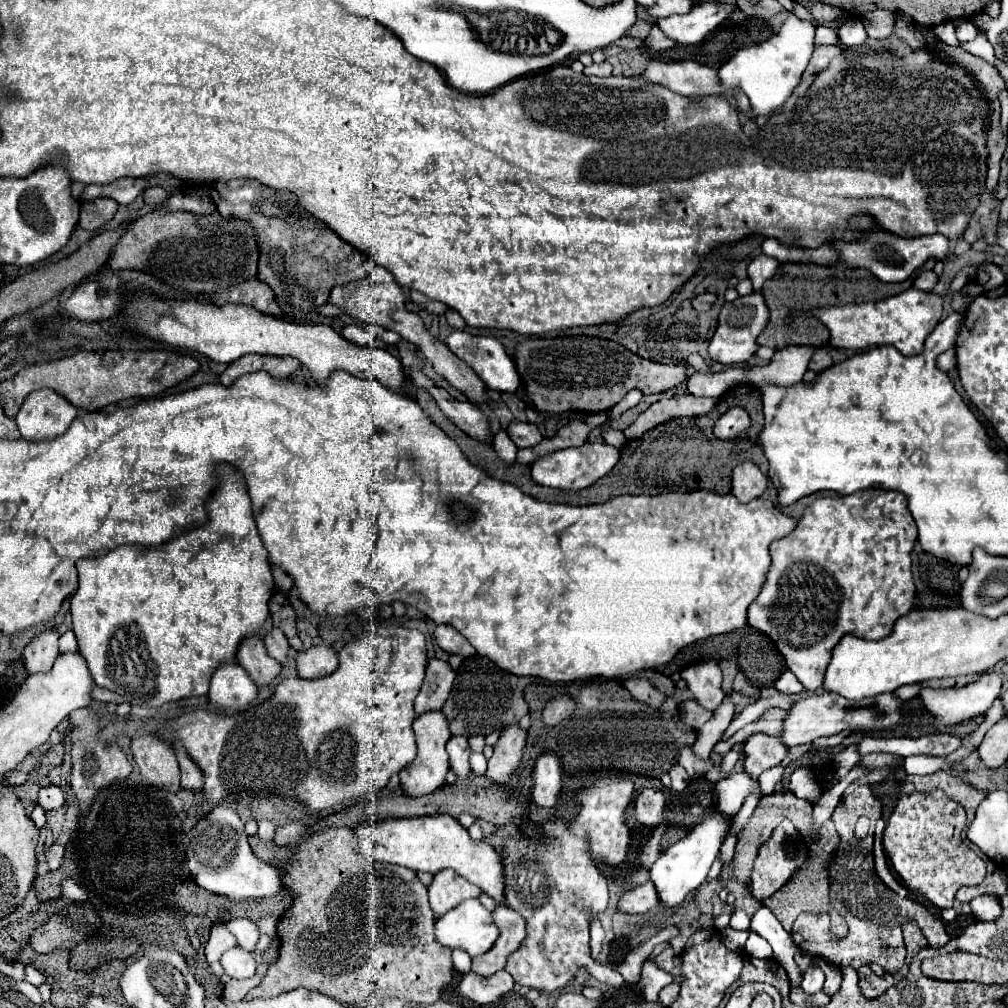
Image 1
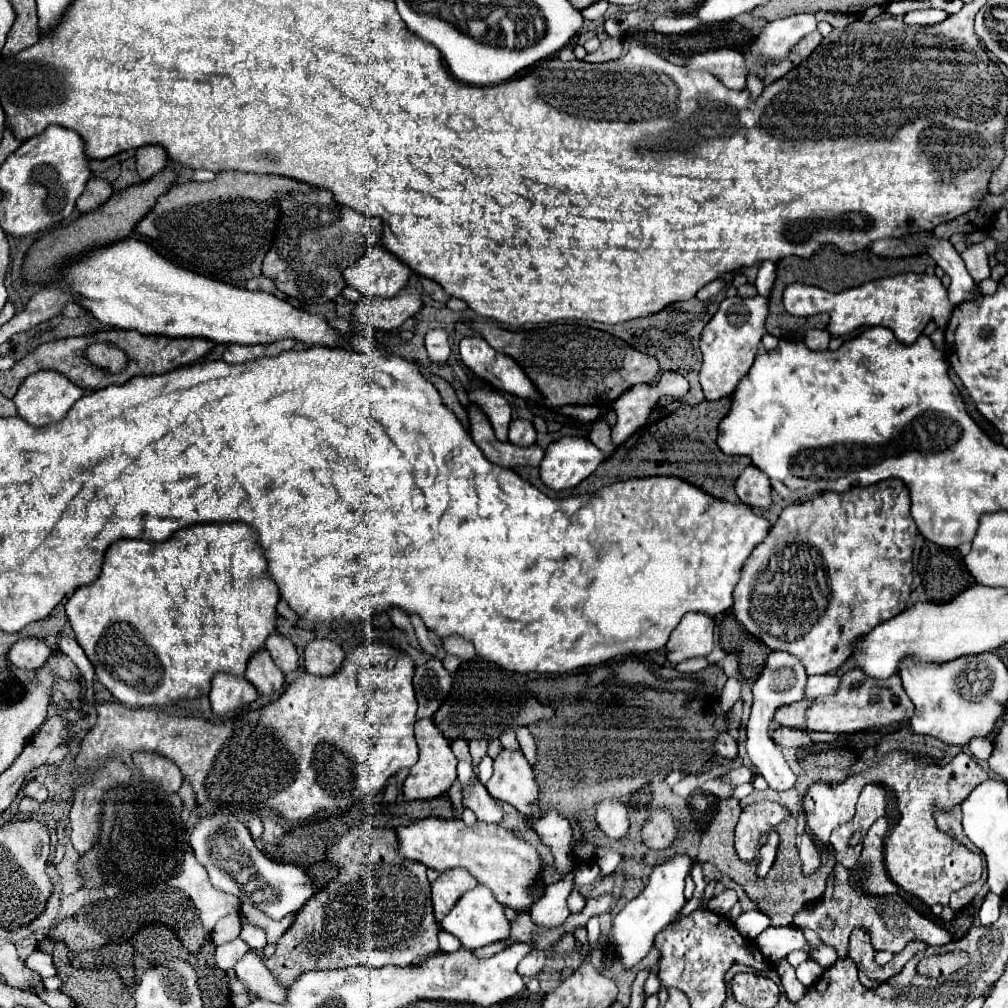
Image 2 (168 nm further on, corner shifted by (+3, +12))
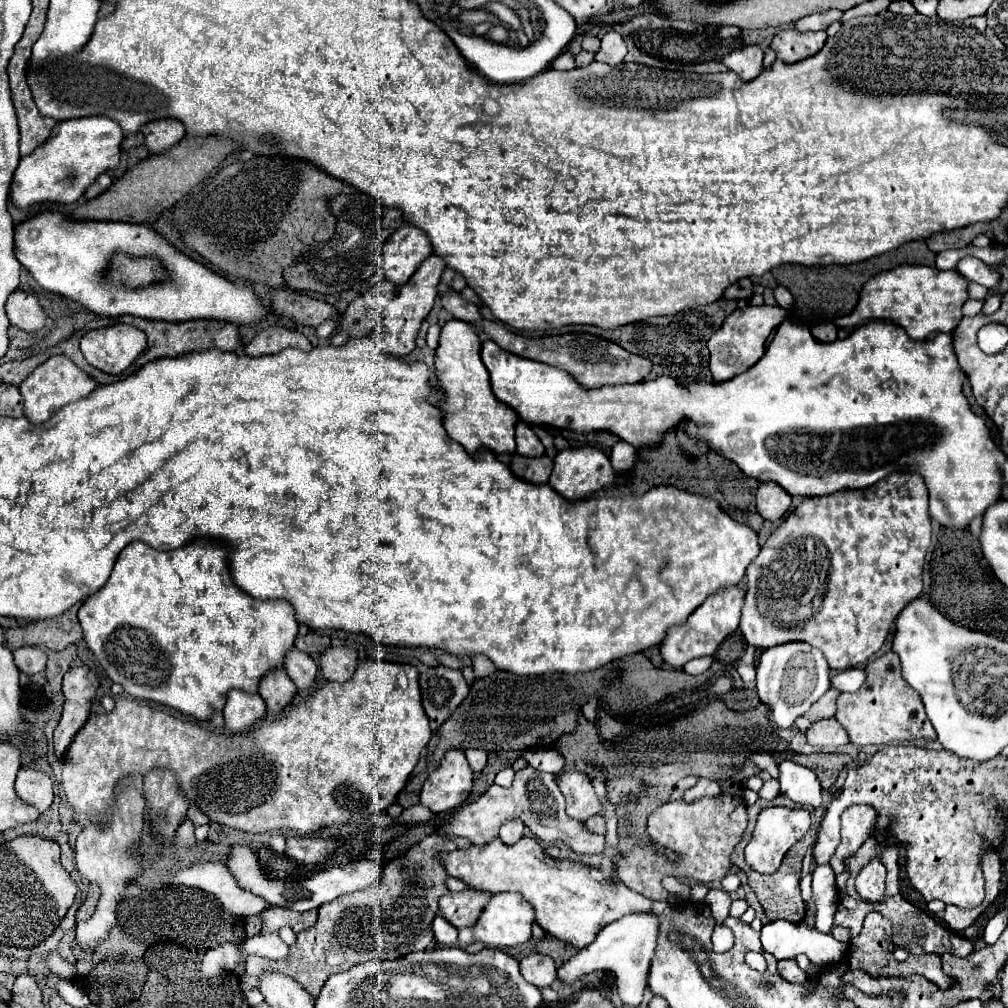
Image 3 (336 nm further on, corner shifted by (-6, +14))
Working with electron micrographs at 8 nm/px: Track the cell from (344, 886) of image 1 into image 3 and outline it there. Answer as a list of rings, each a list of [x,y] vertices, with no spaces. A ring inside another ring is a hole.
[[[431,834],[423,838],[405,856],[385,864],[379,884],[323,904],[319,908],[317,924],[297,934],[297,942],[291,946],[287,960],[272,961],[250,955],[246,960],[246,974],[260,976],[262,973],[259,972],[267,968],[281,972],[317,998],[331,974],[345,972],[351,966],[373,958],[391,960],[409,952],[427,950],[433,944],[431,922],[439,912],[437,902],[449,892],[445,884],[449,878],[447,870],[443,862],[437,860],[437,854],[441,854],[443,848],[457,848],[457,844],[447,836],[435,838],[435,834]]]

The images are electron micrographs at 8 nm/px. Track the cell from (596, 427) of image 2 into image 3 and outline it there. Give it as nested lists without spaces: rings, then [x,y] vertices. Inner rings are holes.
[[[619,440],[619,442],[613,446],[613,450],[611,450],[611,466],[613,466],[613,470],[615,470],[617,474],[623,474],[623,472],[631,470],[633,464],[635,464],[635,460],[637,460],[635,448],[629,446],[627,442],[621,442],[621,440]]]

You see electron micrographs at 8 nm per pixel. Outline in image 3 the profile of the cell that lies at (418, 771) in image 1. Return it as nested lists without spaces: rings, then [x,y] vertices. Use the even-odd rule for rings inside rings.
[[[451,750],[443,756],[443,764],[425,780],[421,804],[431,812],[451,812],[463,806],[473,790],[473,772],[461,750]]]

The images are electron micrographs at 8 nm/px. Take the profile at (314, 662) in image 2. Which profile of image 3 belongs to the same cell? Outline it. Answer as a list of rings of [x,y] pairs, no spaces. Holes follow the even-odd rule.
[[[347,646],[327,648],[321,656],[319,666],[329,682],[347,682],[357,668],[357,652]]]

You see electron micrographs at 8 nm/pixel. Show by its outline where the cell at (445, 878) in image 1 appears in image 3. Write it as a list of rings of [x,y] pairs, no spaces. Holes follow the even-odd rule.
[[[473,888],[457,894],[447,894],[439,900],[439,912],[451,922],[455,928],[475,926],[479,920],[483,908],[487,906],[491,894],[487,892],[475,892]]]

